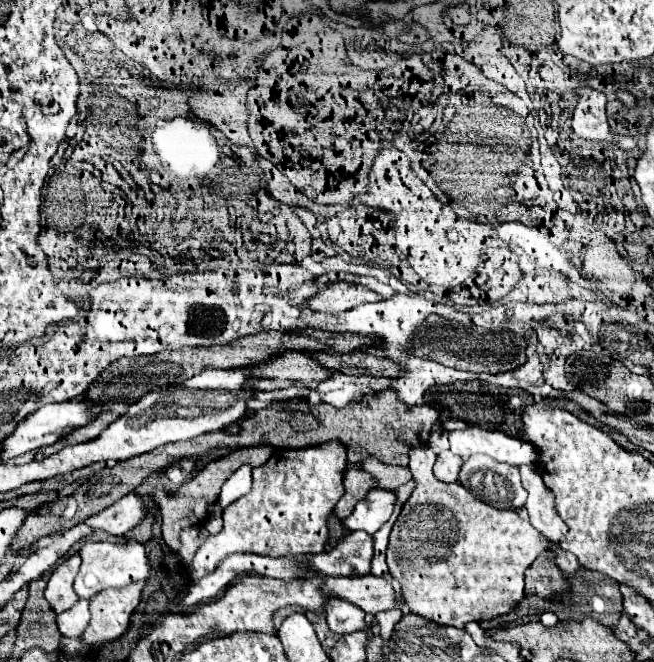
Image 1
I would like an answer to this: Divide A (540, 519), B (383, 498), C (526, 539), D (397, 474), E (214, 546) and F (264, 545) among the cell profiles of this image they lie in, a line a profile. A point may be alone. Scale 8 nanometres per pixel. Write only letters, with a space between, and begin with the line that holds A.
A
B
C
D
E F

